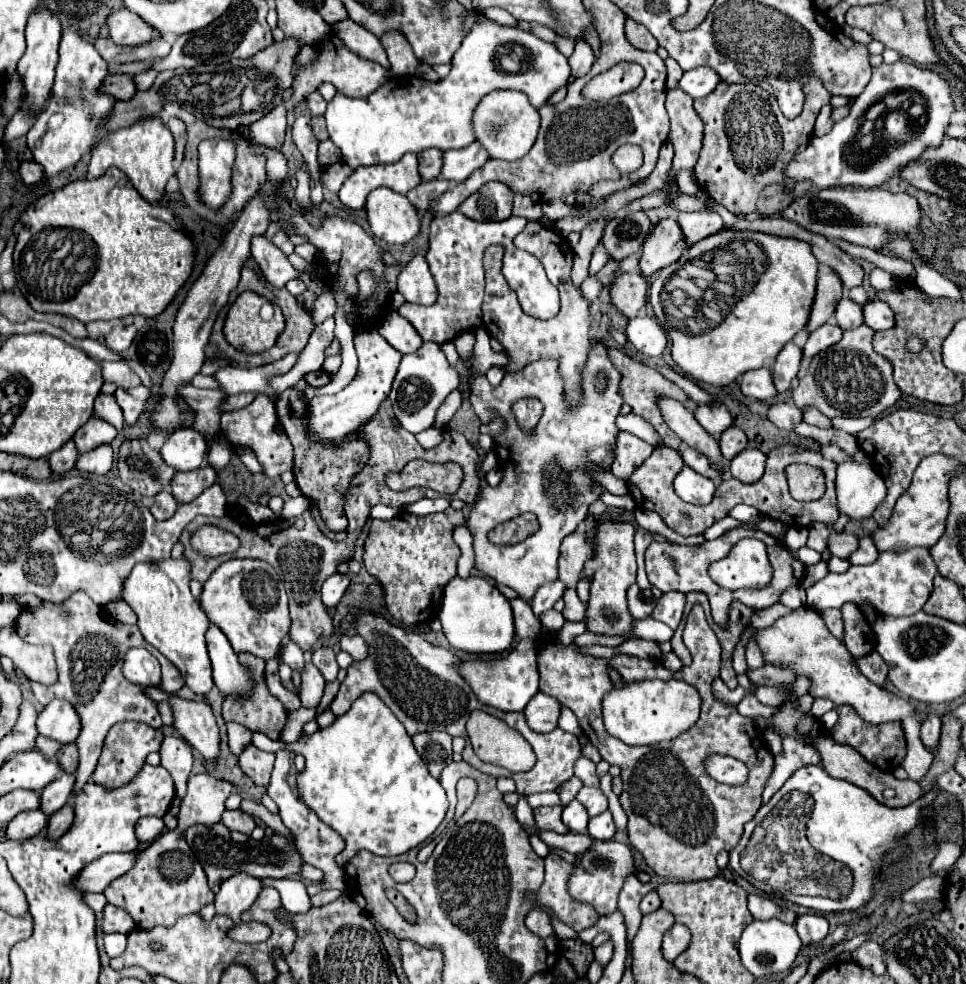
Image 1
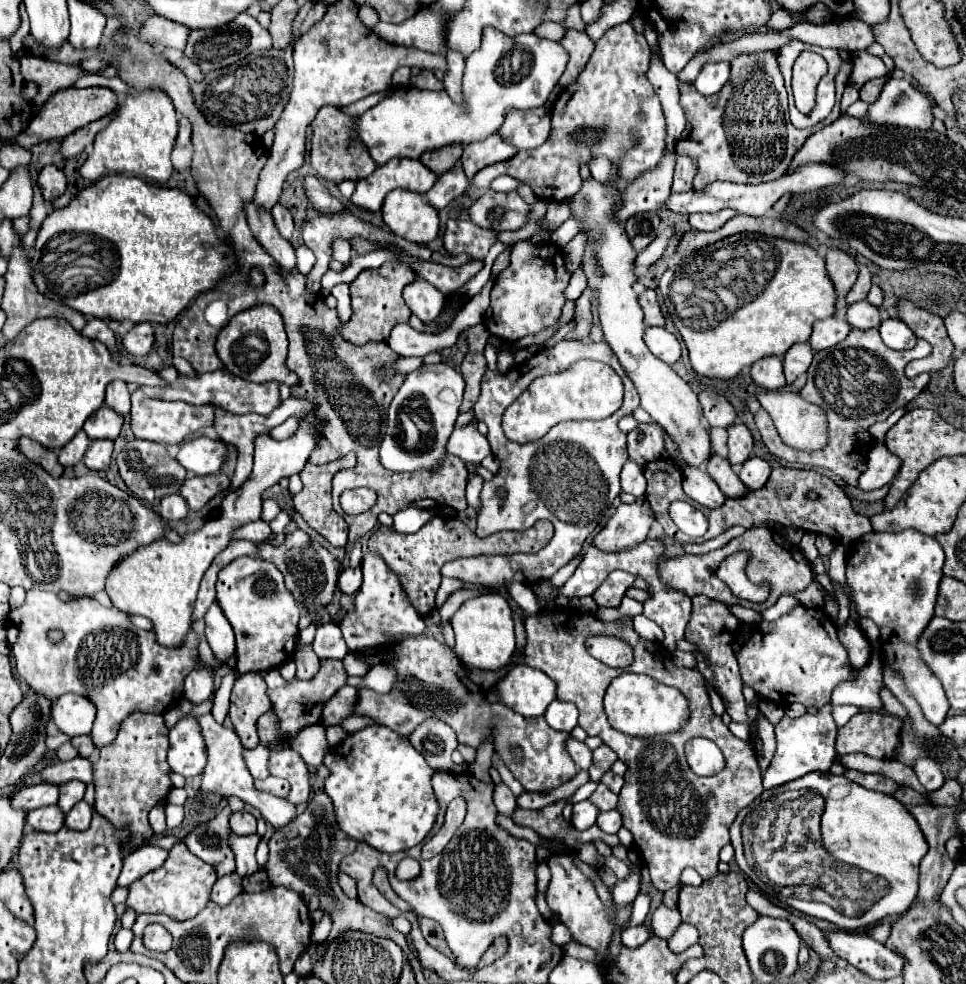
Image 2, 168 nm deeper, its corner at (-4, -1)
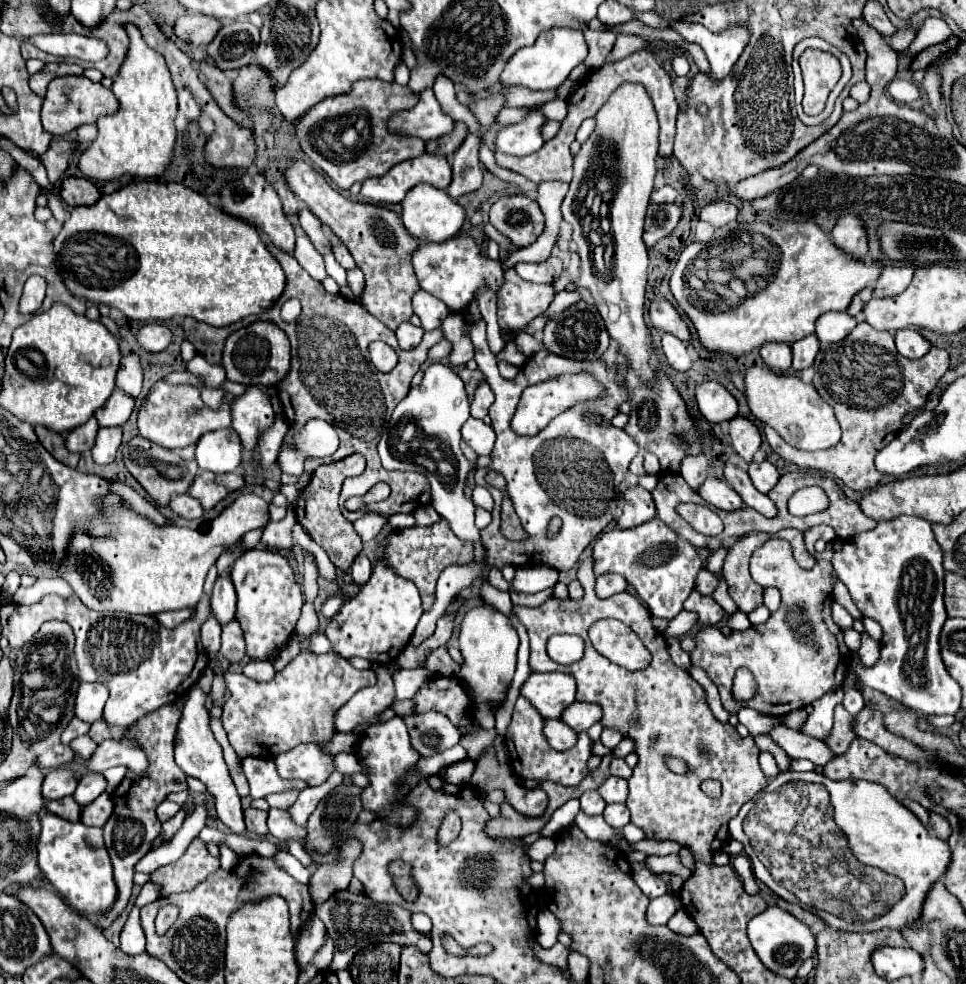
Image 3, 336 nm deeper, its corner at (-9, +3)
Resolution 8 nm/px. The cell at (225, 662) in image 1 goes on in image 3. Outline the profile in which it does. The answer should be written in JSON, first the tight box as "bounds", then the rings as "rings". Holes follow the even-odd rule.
{"bounds":[211,575,237,625],"rings":[[[229,575],[219,577],[215,581],[213,593],[211,593],[211,609],[213,609],[215,619],[221,625],[227,625],[229,621],[235,619],[235,599],[237,599],[235,597],[235,587],[233,587]]]}

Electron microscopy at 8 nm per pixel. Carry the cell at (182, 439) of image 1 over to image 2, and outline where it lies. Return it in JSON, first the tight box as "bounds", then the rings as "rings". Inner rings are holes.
{"bounds":[176,437,226,475],"rings":[[[194,437],[180,445],[176,461],[192,475],[218,473],[226,461],[226,443],[210,437]]]}

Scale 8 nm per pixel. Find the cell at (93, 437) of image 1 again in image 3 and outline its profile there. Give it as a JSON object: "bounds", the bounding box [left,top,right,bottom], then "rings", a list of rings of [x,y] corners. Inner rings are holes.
{"bounds":[95,389,133,427],"rings":[[[115,389],[103,407],[95,411],[99,427],[121,427],[133,411],[133,397]]]}

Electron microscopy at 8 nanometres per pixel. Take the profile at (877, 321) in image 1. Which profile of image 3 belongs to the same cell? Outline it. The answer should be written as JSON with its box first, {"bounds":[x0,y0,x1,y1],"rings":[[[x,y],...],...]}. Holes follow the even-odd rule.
{"bounds":[895,329,931,359],"rings":[[[915,329],[895,331],[895,343],[897,343],[897,351],[903,357],[909,357],[909,359],[923,357],[929,351],[929,347],[931,347],[931,343]]]}

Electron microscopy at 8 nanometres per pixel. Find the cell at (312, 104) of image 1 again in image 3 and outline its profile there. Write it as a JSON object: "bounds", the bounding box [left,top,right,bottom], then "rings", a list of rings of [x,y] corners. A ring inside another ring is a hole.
{"bounds":[295,79,425,189],"rings":[[[379,79],[357,81],[351,93],[317,103],[301,121],[297,121],[295,129],[301,149],[339,189],[349,189],[353,183],[385,175],[395,163],[419,157],[425,151],[421,139],[393,137],[387,133],[387,117],[399,109],[409,109],[415,103],[417,93],[397,83],[385,83]]]}

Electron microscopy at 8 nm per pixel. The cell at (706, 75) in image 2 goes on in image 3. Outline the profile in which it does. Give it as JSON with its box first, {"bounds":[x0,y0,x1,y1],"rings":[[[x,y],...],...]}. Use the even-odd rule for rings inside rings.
{"bounds":[671,19,749,81],"rings":[[[685,19],[671,23],[671,29],[677,31],[683,39],[695,41],[703,47],[709,59],[709,77],[713,81],[721,81],[725,75],[729,75],[749,39],[749,33],[741,27],[729,29],[725,33],[711,33],[697,23],[687,23]]]}

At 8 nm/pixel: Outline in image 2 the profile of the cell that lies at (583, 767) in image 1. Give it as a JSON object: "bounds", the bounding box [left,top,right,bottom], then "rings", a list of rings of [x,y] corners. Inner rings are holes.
{"bounds":[564,735,592,769],"rings":[[[570,735],[570,737],[566,739],[564,747],[566,747],[566,751],[570,753],[572,761],[574,761],[580,769],[590,769],[590,765],[592,765],[592,751],[586,747],[586,743],[582,743],[582,741],[578,741],[578,739],[574,739],[574,737]]]}

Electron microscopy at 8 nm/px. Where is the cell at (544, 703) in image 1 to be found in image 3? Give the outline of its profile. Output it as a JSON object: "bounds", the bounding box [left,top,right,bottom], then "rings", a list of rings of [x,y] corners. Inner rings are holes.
{"bounds":[561,701,601,733],"rings":[[[581,701],[571,703],[561,715],[561,721],[567,723],[577,733],[587,731],[599,719],[601,719],[601,707],[595,703],[581,703]]]}

